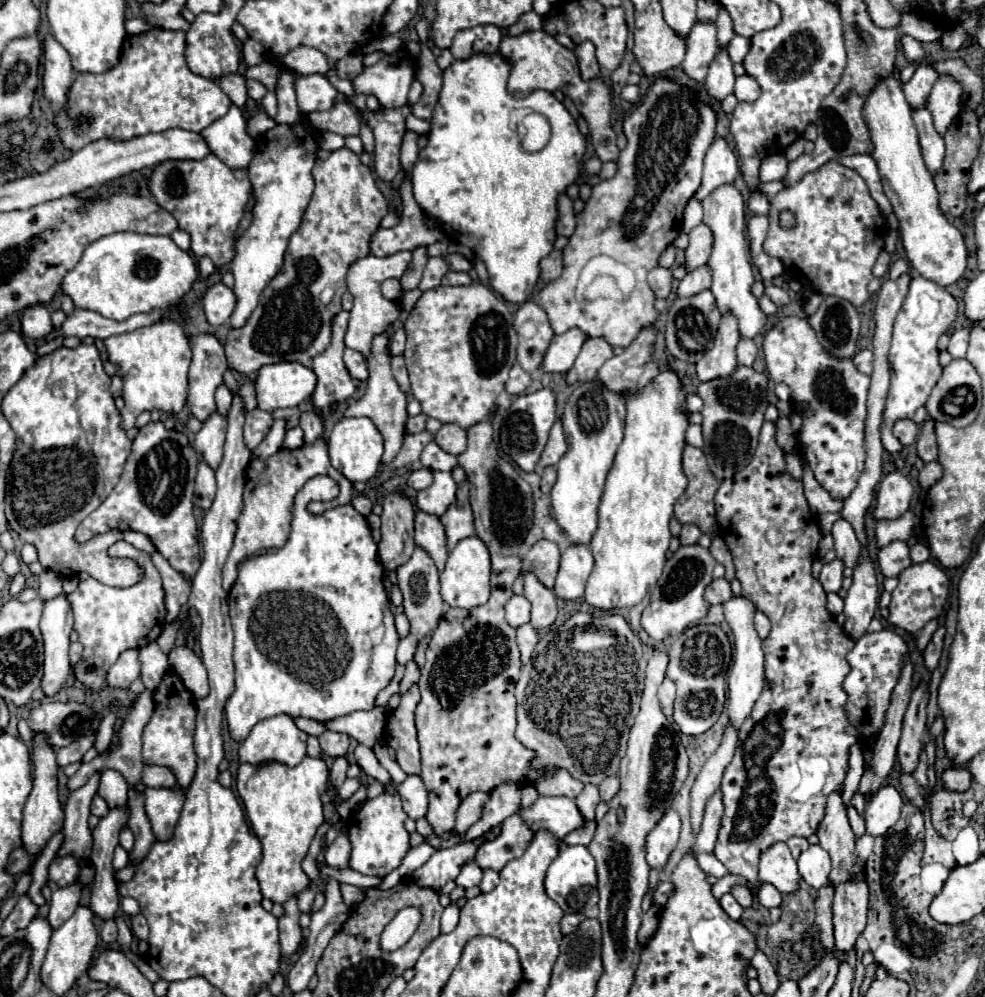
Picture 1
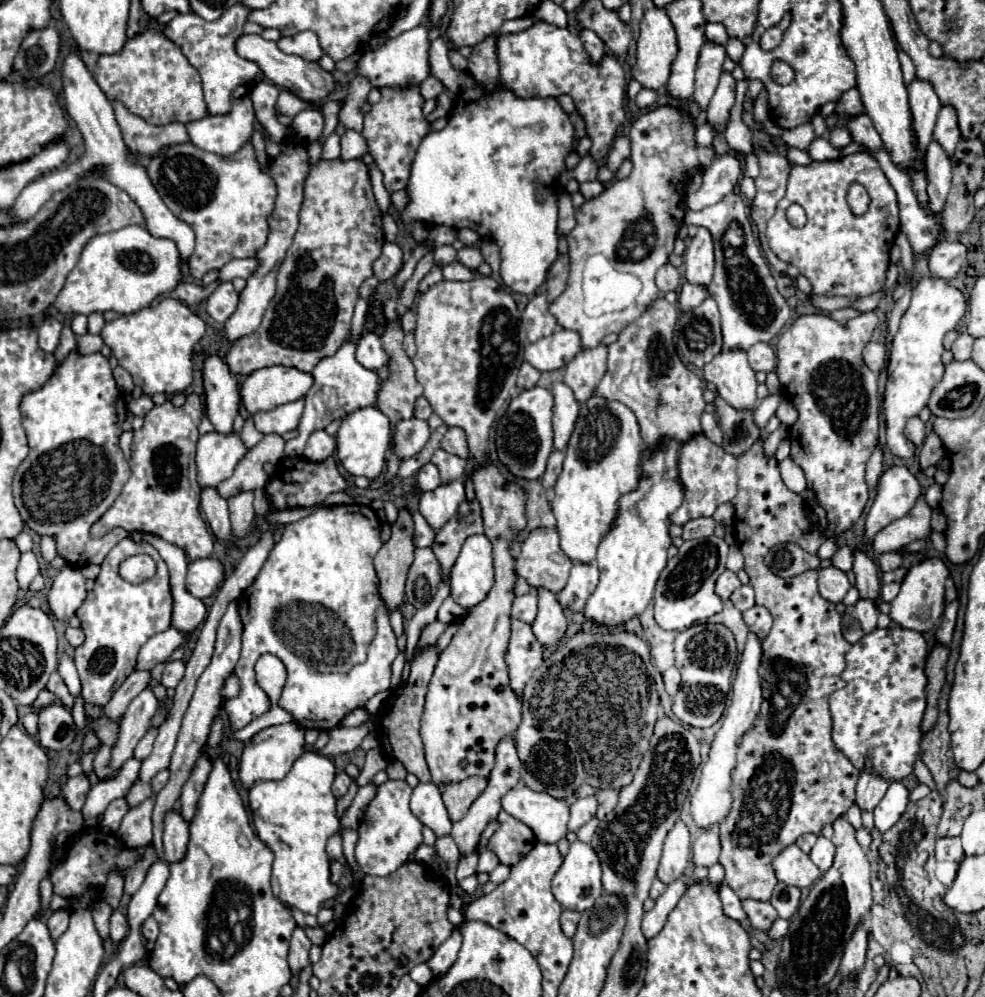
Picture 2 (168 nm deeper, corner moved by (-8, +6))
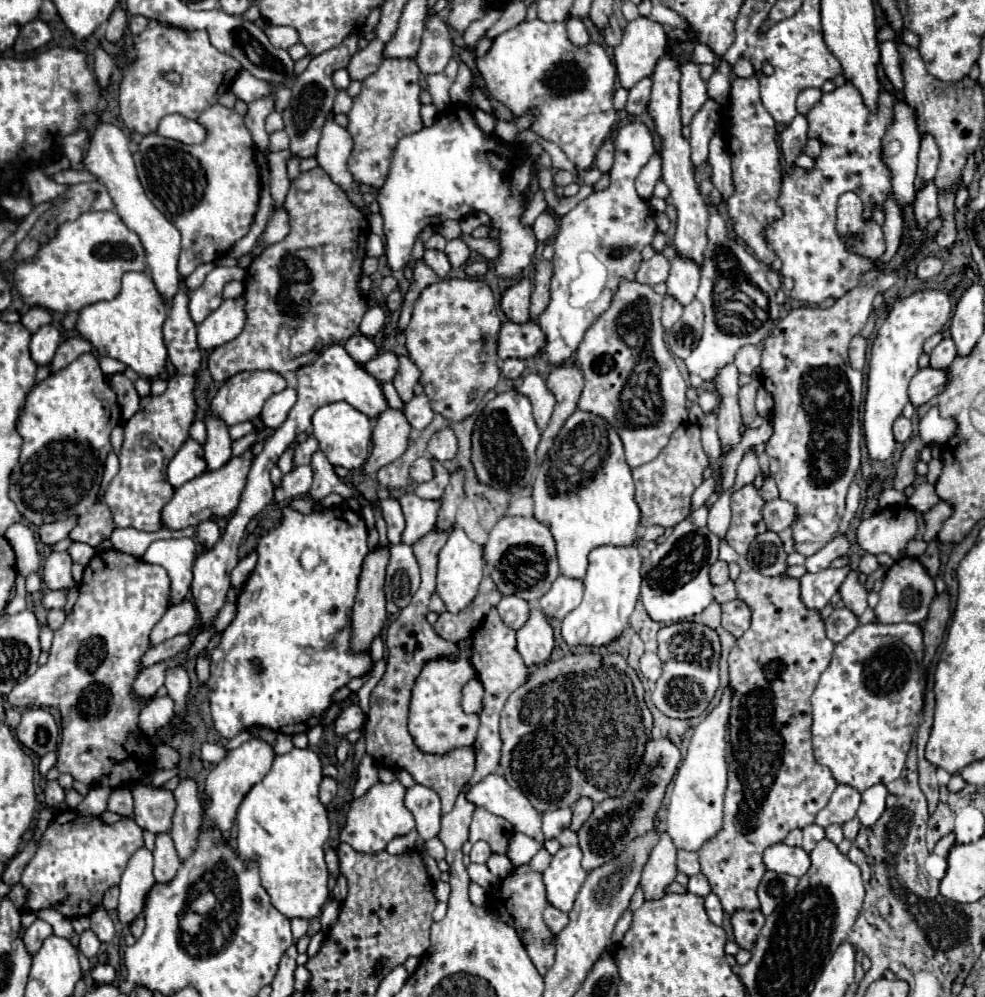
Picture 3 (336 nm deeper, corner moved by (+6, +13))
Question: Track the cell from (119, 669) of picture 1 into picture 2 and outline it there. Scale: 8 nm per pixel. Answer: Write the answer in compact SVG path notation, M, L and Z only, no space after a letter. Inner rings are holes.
M168 627L166 631L154 635L138 653L138 665L136 669L154 669L158 663L166 661L174 649L182 647L186 641L186 635L180 633L174 627Z

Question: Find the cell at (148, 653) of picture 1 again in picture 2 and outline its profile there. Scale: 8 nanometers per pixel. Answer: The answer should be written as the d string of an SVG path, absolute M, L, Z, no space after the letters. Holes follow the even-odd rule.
M170 661L170 663L166 663L166 669L162 673L160 683L164 687L176 687L182 677L184 677L184 663L182 661Z

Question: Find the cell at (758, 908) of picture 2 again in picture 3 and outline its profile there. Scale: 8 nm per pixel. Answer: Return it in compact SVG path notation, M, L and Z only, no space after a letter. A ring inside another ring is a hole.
M736 910L732 914L732 926L734 926L736 944L740 948L752 948L758 932L764 926L764 914L760 910L752 910L752 912Z

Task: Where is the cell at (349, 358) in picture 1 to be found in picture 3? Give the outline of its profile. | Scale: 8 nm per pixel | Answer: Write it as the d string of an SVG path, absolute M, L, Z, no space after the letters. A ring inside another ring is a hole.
M354 334L352 338L348 338L348 340L344 342L344 348L346 348L346 352L348 352L356 362L360 362L360 364L366 364L366 362L368 362L370 358L374 358L376 352L378 352L376 344L374 344L368 336L364 336L364 334Z

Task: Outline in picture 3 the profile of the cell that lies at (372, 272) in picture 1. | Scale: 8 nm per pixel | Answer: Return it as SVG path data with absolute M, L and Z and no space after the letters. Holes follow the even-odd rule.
M370 234L368 236L368 244L366 244L366 254L372 258L380 258L384 254L384 242L380 236Z

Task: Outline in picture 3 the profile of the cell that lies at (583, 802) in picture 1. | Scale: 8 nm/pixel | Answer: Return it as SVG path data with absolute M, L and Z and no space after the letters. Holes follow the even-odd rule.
M558 808L558 810L546 812L542 822L542 832L546 840L558 838L558 834L570 826L570 820L572 820L572 808Z

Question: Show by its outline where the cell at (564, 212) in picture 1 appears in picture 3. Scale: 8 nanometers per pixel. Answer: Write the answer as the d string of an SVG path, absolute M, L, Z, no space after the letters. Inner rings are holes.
M542 212L536 218L536 222L534 222L532 228L534 228L536 238L542 240L542 242L546 242L546 240L550 240L554 236L554 232L558 228L558 218L554 214L550 214L550 212Z

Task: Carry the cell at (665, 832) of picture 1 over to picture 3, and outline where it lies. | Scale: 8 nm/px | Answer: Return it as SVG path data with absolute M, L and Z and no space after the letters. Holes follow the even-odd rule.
M666 830L658 834L656 846L650 850L648 862L642 870L640 886L644 888L646 900L660 898L666 892L666 886L676 878L676 846Z

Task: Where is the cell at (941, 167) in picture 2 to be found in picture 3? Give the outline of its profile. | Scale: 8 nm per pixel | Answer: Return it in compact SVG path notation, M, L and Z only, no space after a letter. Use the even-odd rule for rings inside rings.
M928 182L924 188L918 190L916 194L916 202L914 202L914 208L916 208L916 218L918 218L918 224L924 228L928 220L932 218L938 218L938 202L936 202L936 196L938 196L938 188L934 182Z

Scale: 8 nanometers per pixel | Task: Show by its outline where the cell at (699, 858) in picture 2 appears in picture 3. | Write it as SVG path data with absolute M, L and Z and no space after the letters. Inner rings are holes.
M678 850L678 870L694 876L700 872L700 862L698 862L698 854L690 852L690 850Z

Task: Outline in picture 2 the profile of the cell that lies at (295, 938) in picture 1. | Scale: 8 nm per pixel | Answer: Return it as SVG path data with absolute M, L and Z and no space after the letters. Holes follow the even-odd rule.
M298 927L292 935L292 943L290 943L290 955L288 955L288 965L290 965L290 971L292 975L300 975L300 969L308 967L310 961L308 961L308 951L310 951L310 939L306 937L306 933Z

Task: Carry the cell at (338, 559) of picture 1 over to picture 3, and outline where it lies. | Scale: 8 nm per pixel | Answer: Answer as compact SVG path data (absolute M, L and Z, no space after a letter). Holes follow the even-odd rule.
M286 506L282 510L280 526L258 540L256 568L238 594L234 622L230 622L230 626L222 632L220 644L212 652L212 672L210 680L206 682L206 686L210 688L210 712L214 728L220 736L234 738L240 730L246 730L254 724L282 734L306 732L320 724L338 688L374 668L370 650L354 652L350 646L350 619L356 597L356 582L360 574L360 564L368 554L366 538L368 528L362 516L352 510L343 510L336 506L302 514ZM304 550L314 550L320 556L318 566L314 566L312 570L306 570L300 564L300 556ZM350 570L356 572L356 576L352 576L352 584L350 578L346 578L346 572ZM250 658L264 658L262 676L248 676Z

